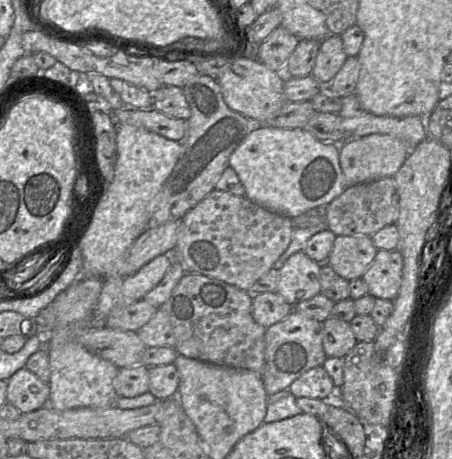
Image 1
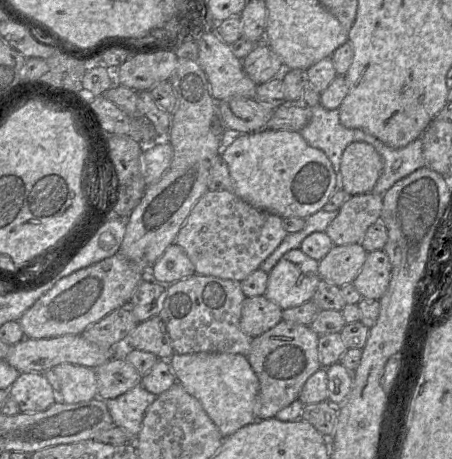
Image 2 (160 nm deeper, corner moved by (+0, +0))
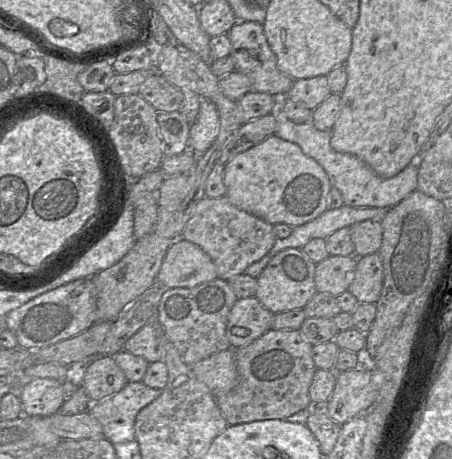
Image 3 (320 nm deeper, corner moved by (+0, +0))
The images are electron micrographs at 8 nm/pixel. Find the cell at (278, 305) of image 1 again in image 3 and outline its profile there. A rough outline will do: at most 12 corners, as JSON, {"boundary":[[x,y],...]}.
{"boundary":[[255,297],[237,299],[226,324],[231,348],[271,329]]}

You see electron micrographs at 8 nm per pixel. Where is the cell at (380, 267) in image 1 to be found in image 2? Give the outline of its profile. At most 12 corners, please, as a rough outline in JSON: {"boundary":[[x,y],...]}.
{"boundary":[[383,250],[367,253],[352,284],[362,299],[386,292],[391,264]]}

